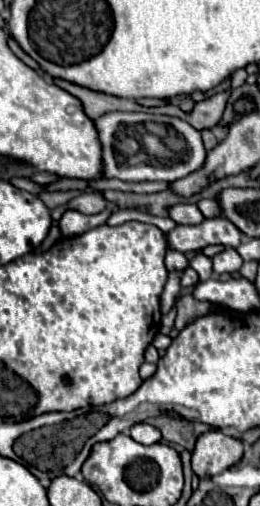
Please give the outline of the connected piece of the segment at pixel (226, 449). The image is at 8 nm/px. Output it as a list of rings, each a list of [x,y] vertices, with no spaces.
[[[208,431],[200,435],[192,453],[192,471],[204,479],[214,477],[242,461],[242,441],[224,435],[222,431]]]

